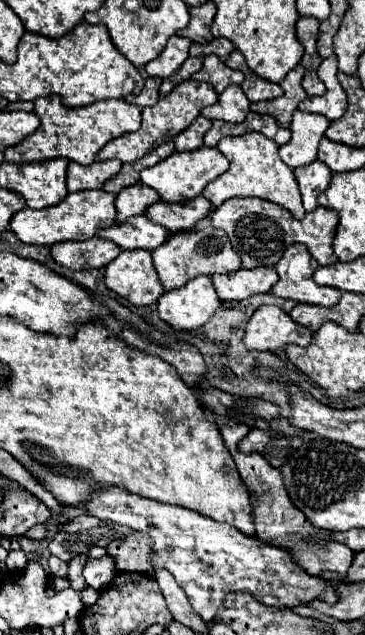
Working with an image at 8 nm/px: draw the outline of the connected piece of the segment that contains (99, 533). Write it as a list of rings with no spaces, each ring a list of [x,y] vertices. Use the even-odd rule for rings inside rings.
[[[79,515],[67,521],[61,531],[49,541],[49,553],[69,563],[75,557],[75,545],[101,545],[107,547],[113,539],[131,533],[129,527],[107,523],[91,515]]]

